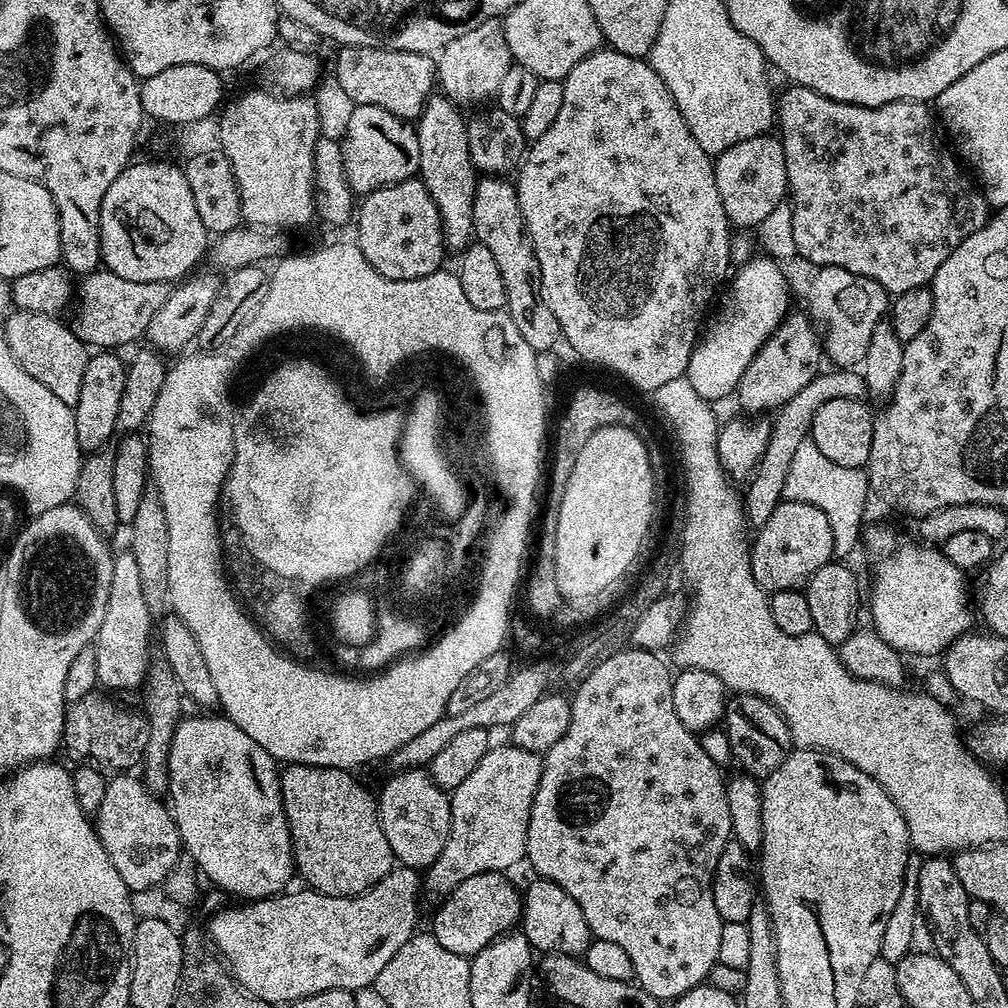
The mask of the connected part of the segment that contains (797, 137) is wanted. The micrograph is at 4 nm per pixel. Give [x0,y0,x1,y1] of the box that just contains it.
[778,84,990,294]

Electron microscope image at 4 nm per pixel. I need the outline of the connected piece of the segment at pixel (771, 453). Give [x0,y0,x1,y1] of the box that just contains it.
[743,370,866,530]

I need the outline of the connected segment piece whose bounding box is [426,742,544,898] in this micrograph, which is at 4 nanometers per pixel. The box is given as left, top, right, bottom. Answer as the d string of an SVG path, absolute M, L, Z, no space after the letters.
M511 742L489 747L488 752L474 766L473 772L462 782L462 786L451 789L452 821L450 834L442 854L426 872L426 892L437 898L449 896L457 886L466 882L466 878L474 878L474 874L483 872L507 873L508 868L515 866L519 860L525 859L528 851L528 827L530 826L530 810L534 806L534 794L540 785L544 762L539 752L527 752L517 748Z

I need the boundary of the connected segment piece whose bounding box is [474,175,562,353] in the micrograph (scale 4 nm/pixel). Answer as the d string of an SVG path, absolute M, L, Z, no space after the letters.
M485 175L477 183L474 194L474 236L498 261L502 282L506 282L506 311L514 326L518 326L518 334L526 338L526 346L537 353L552 352L555 344L562 340L558 318L554 318L554 310L550 310L541 297L538 258L532 243L528 241L528 231L524 229L522 210L518 206L516 185L511 179Z

